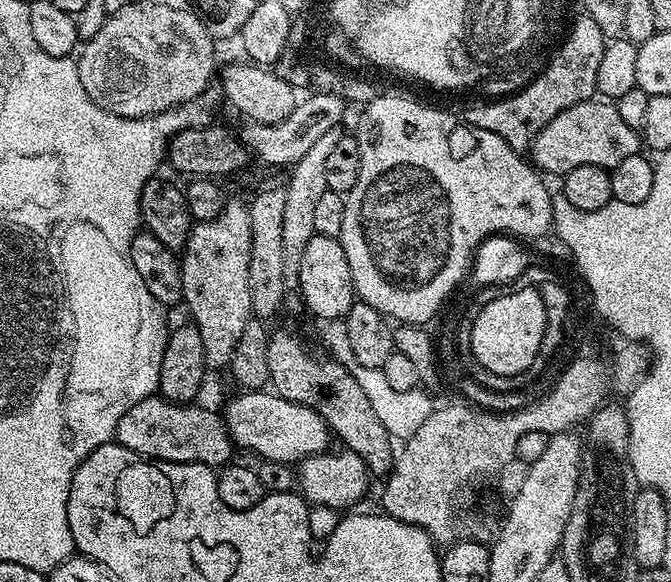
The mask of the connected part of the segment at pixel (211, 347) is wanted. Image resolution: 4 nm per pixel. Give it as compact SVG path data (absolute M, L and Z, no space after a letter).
M229 199L216 218L193 223L188 243L179 257L183 303L188 304L191 323L202 334L209 369L223 369L232 361L238 338L242 338L242 330L246 330L249 320L253 319L250 306L251 249L248 204Z

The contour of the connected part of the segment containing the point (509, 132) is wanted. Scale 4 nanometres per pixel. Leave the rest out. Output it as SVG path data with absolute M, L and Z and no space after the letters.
M580 14L573 22L568 37L566 36L567 32L551 53L543 71L533 77L524 88L515 92L512 98L505 99L504 104L467 111L462 117L463 123L490 130L490 134L498 134L498 138L502 138L502 142L506 142L511 148L524 150L531 145L538 130L542 130L542 126L550 122L550 118L562 114L562 110L578 102L593 99L597 95L598 62L602 62L606 38L602 30L598 30L598 22L594 22L594 18L586 14Z

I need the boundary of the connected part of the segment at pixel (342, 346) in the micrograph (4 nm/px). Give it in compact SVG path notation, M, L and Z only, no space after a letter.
M329 320L323 328L324 342L330 348L328 350L332 358L346 366L350 374L354 374L354 382L358 382L358 386L366 394L370 407L378 414L378 419L381 420L382 426L386 426L388 433L397 441L403 442L414 434L414 430L420 429L422 422L426 422L426 418L430 418L430 414L434 411L434 403L432 404L431 398L424 393L427 391L423 387L397 390L389 386L383 368L362 366L362 362L354 358L354 350L350 350L350 338L346 338L346 326L343 320Z

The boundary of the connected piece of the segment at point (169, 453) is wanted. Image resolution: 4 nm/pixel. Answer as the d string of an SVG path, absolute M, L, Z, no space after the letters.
M157 394L148 396L142 402L130 406L122 418L118 418L115 443L134 450L134 454L146 456L149 460L165 460L175 464L206 464L216 470L229 463L233 459L234 445L228 428L224 424L223 415L219 411L211 412L208 408L199 408L199 403L175 404L172 400L166 400Z

